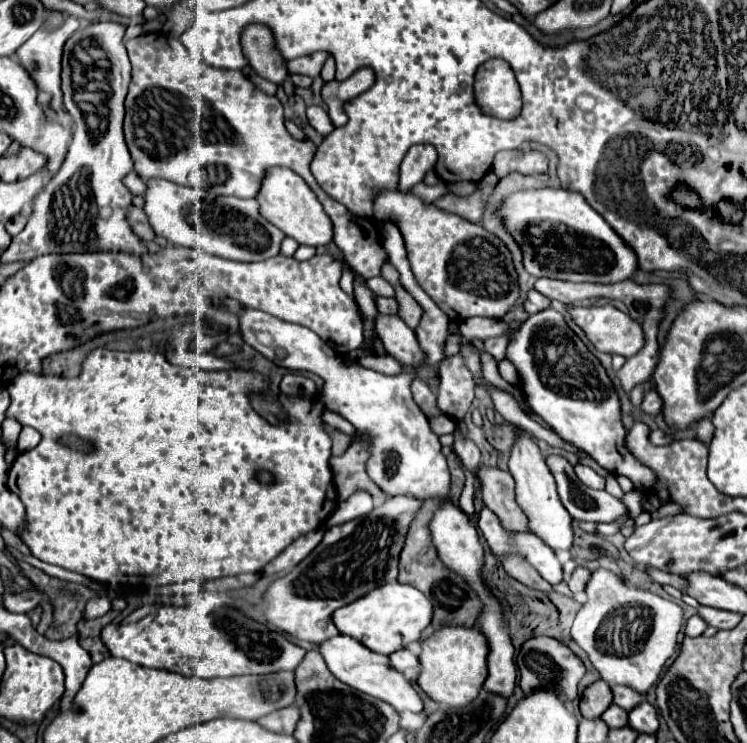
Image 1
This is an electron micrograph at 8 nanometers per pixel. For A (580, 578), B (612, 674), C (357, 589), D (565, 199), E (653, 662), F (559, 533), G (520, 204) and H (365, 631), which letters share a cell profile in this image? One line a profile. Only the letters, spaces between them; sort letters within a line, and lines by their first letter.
A
B E
C
D G
F
H

